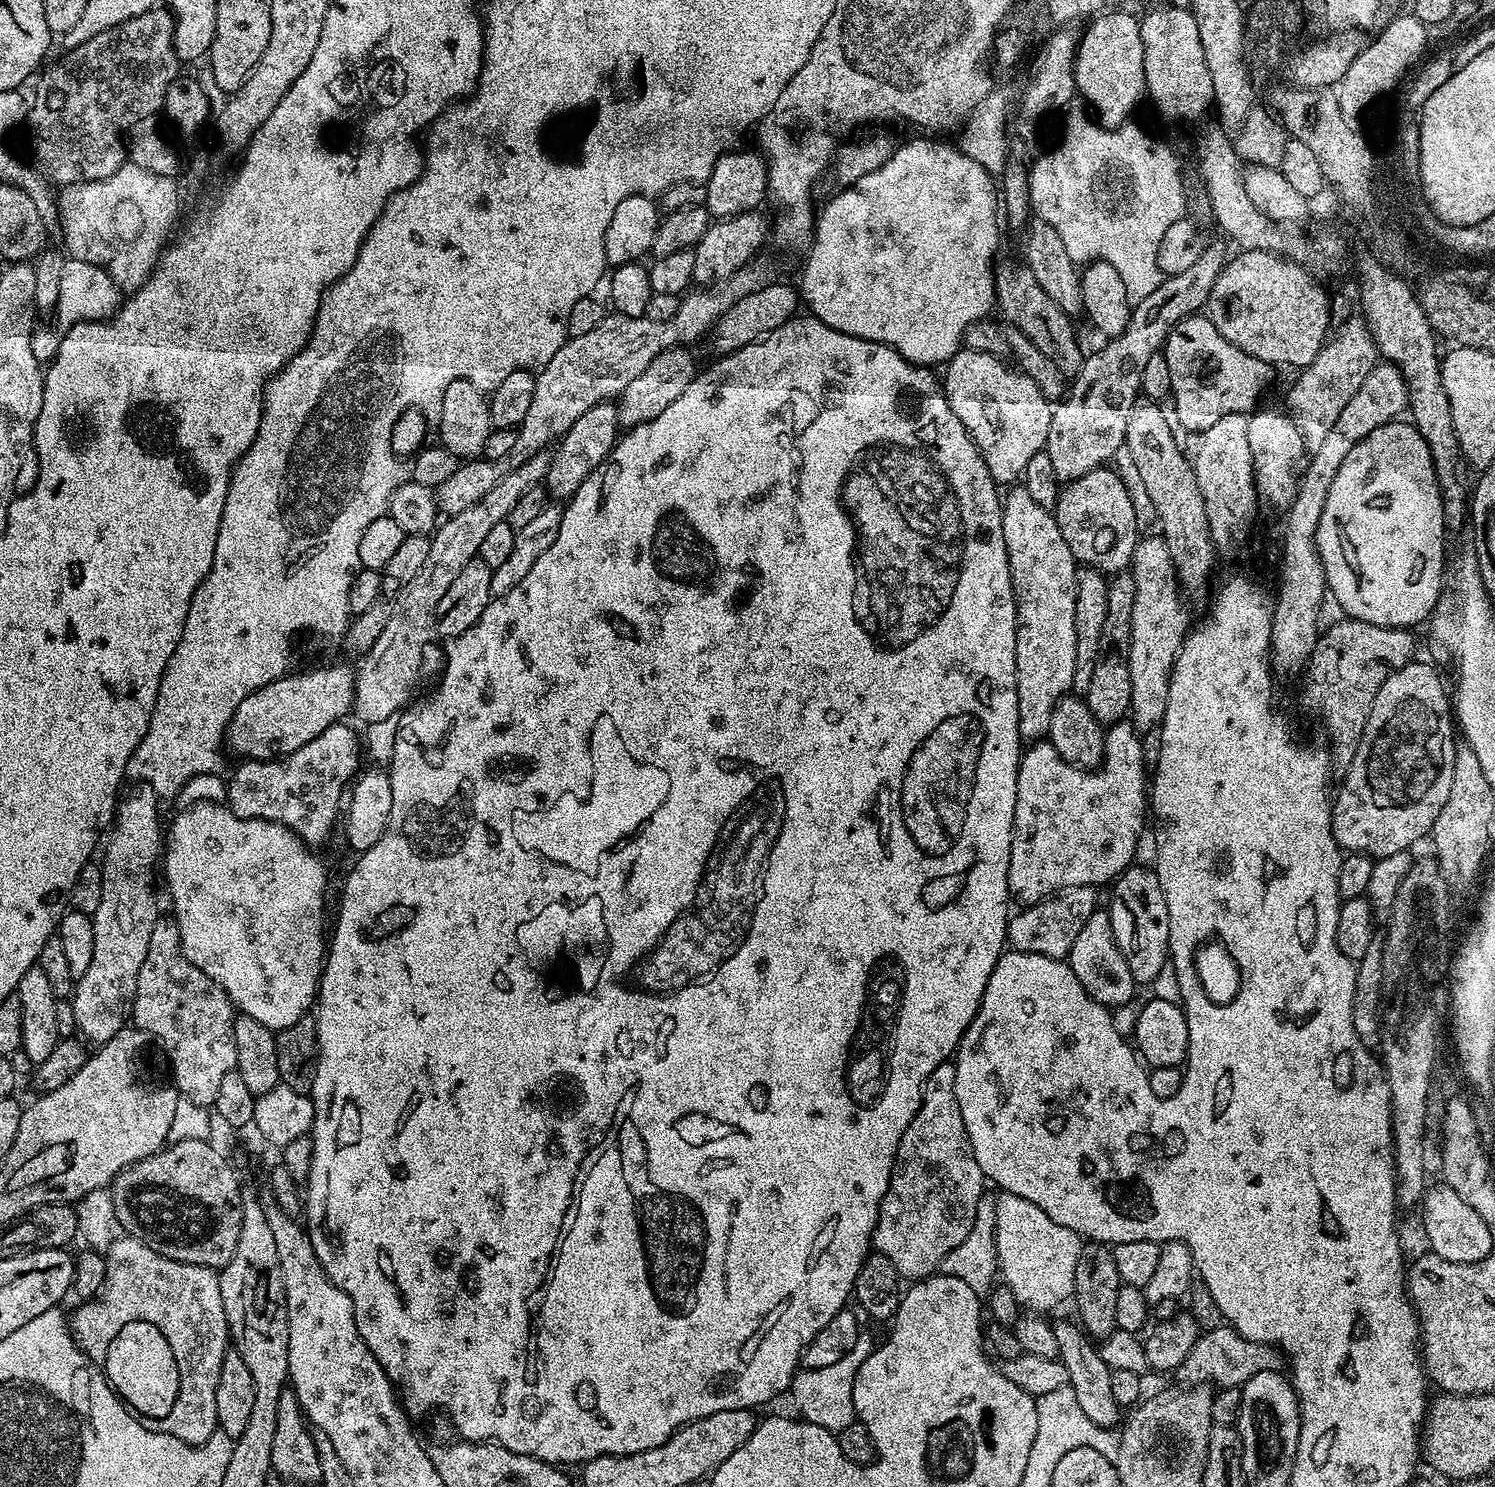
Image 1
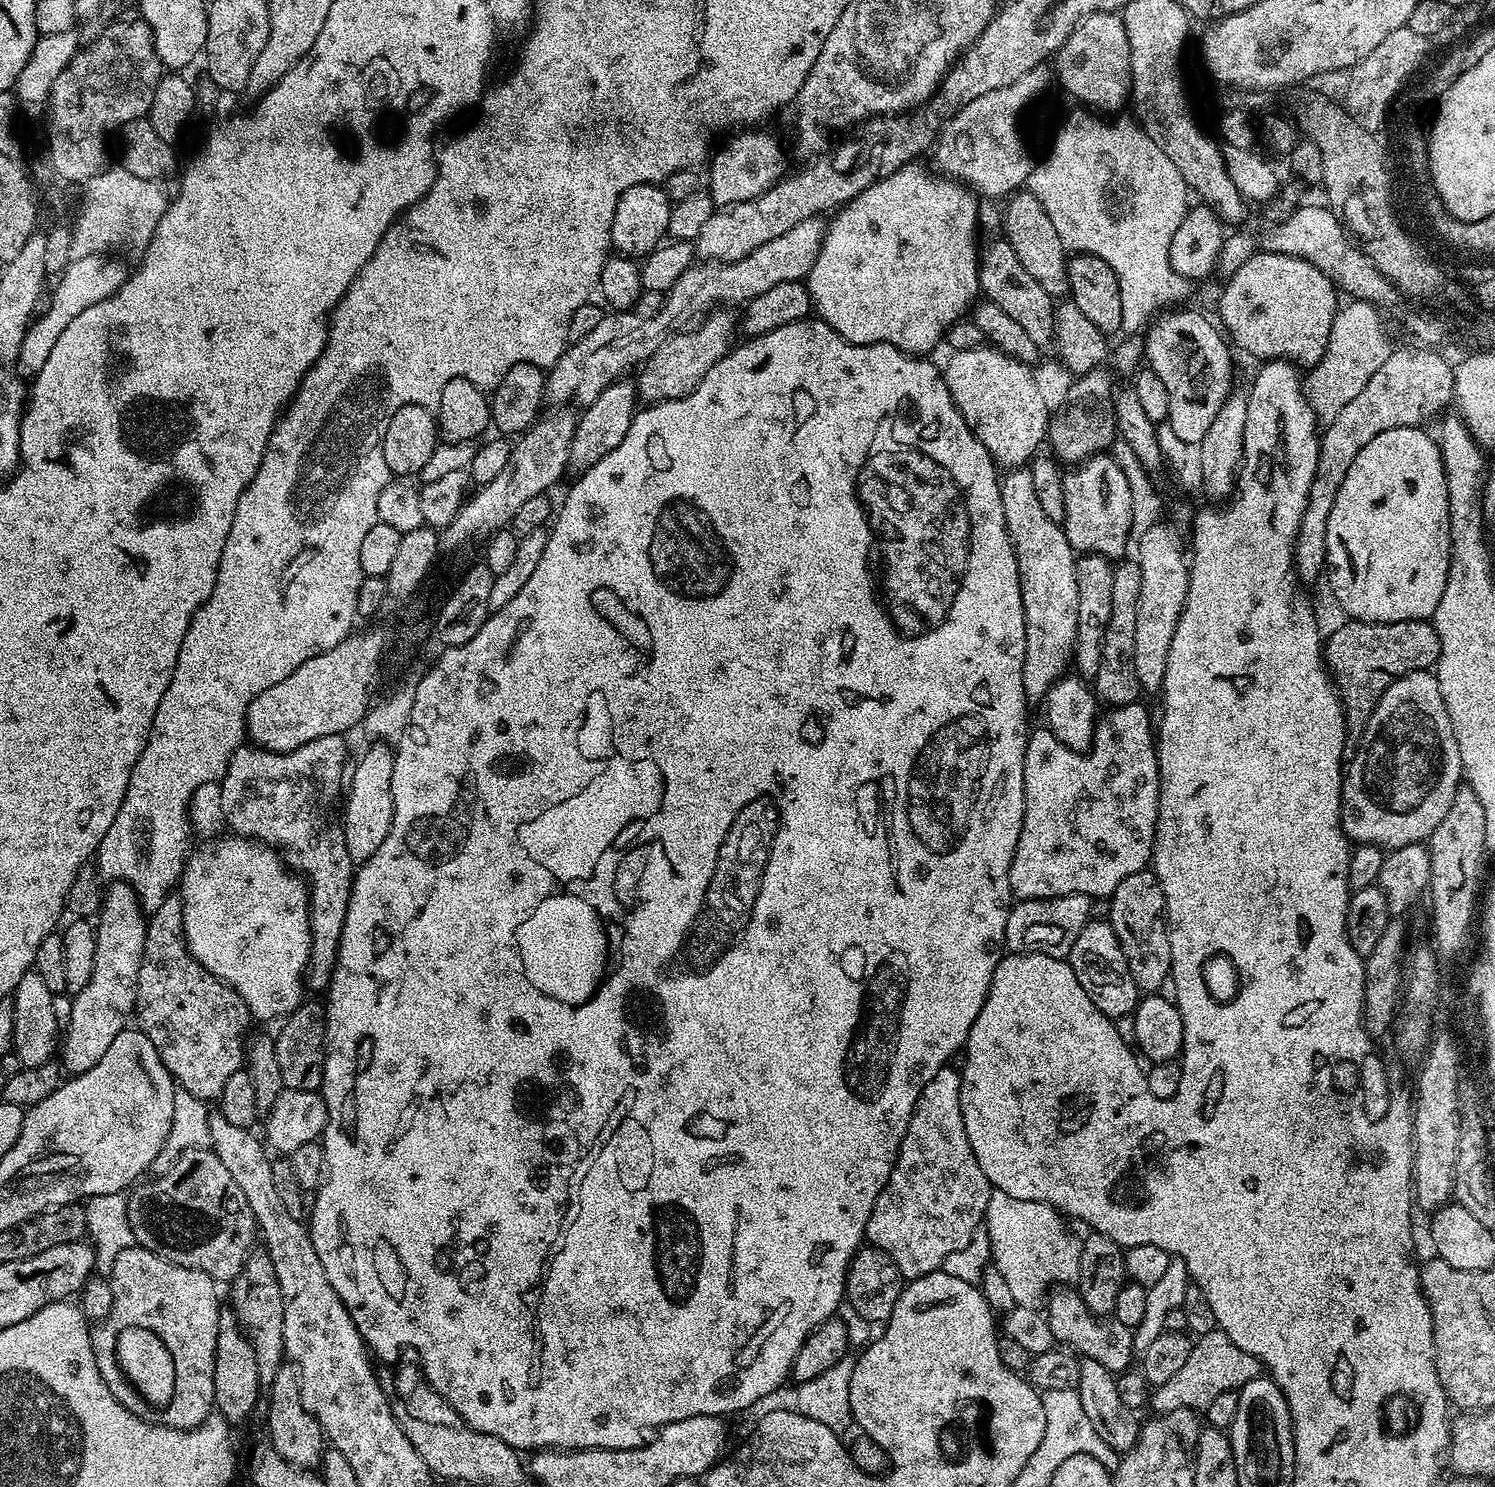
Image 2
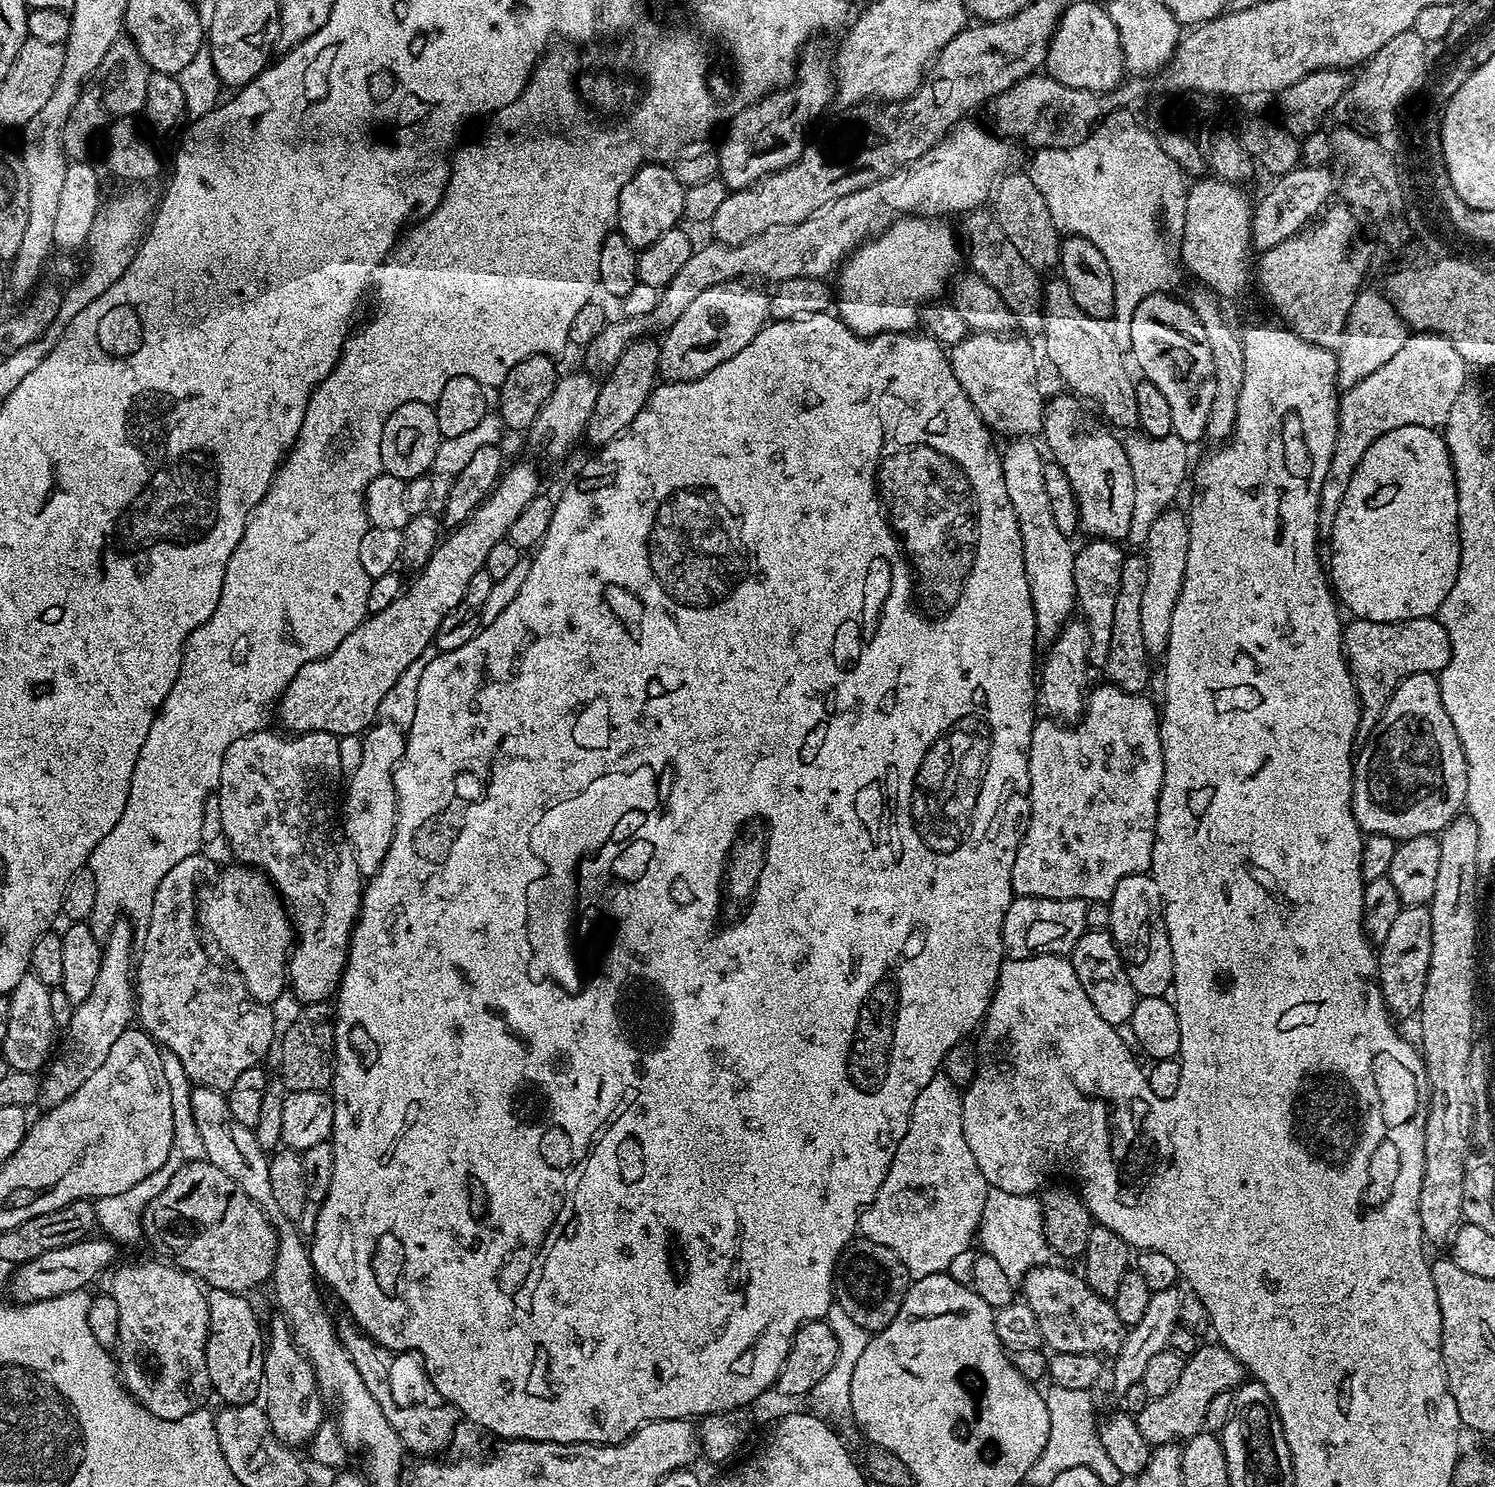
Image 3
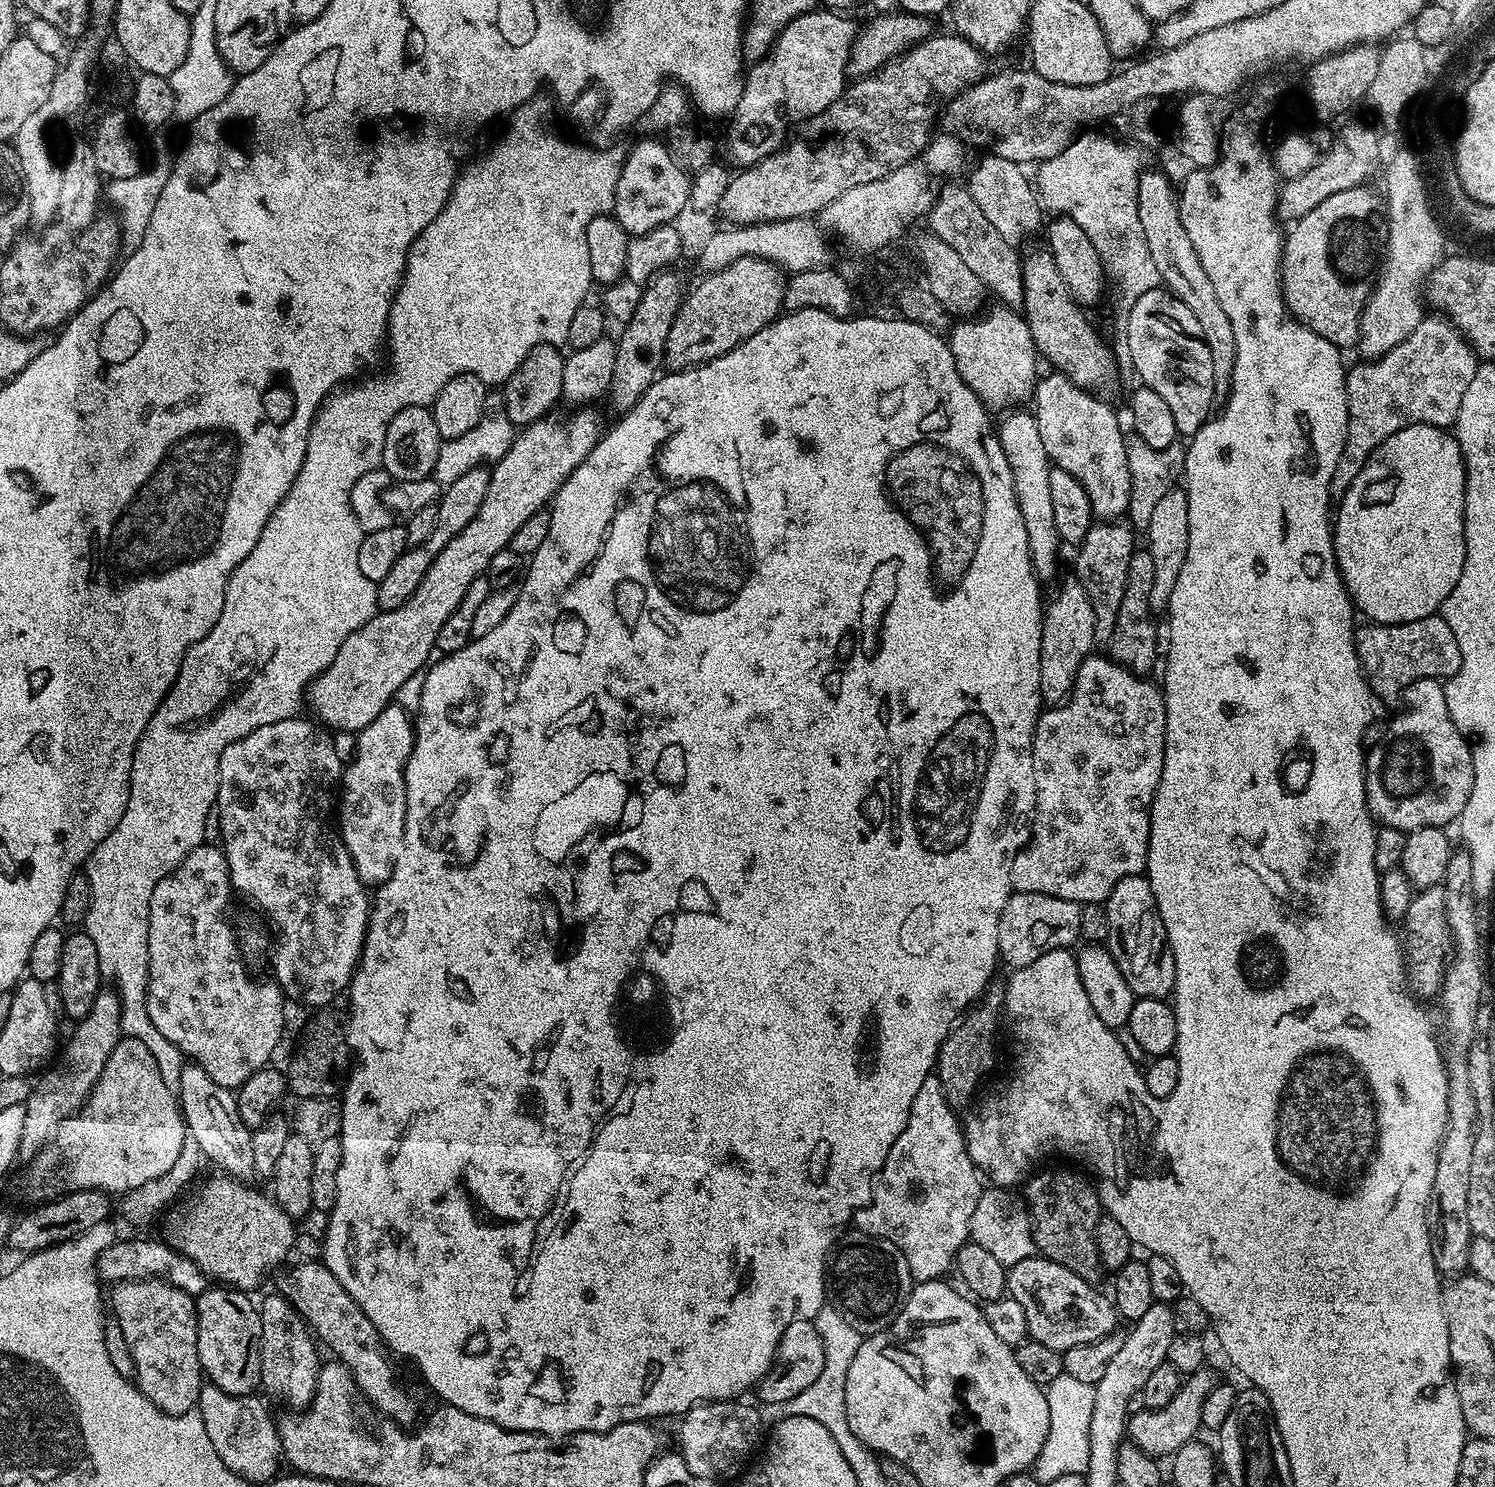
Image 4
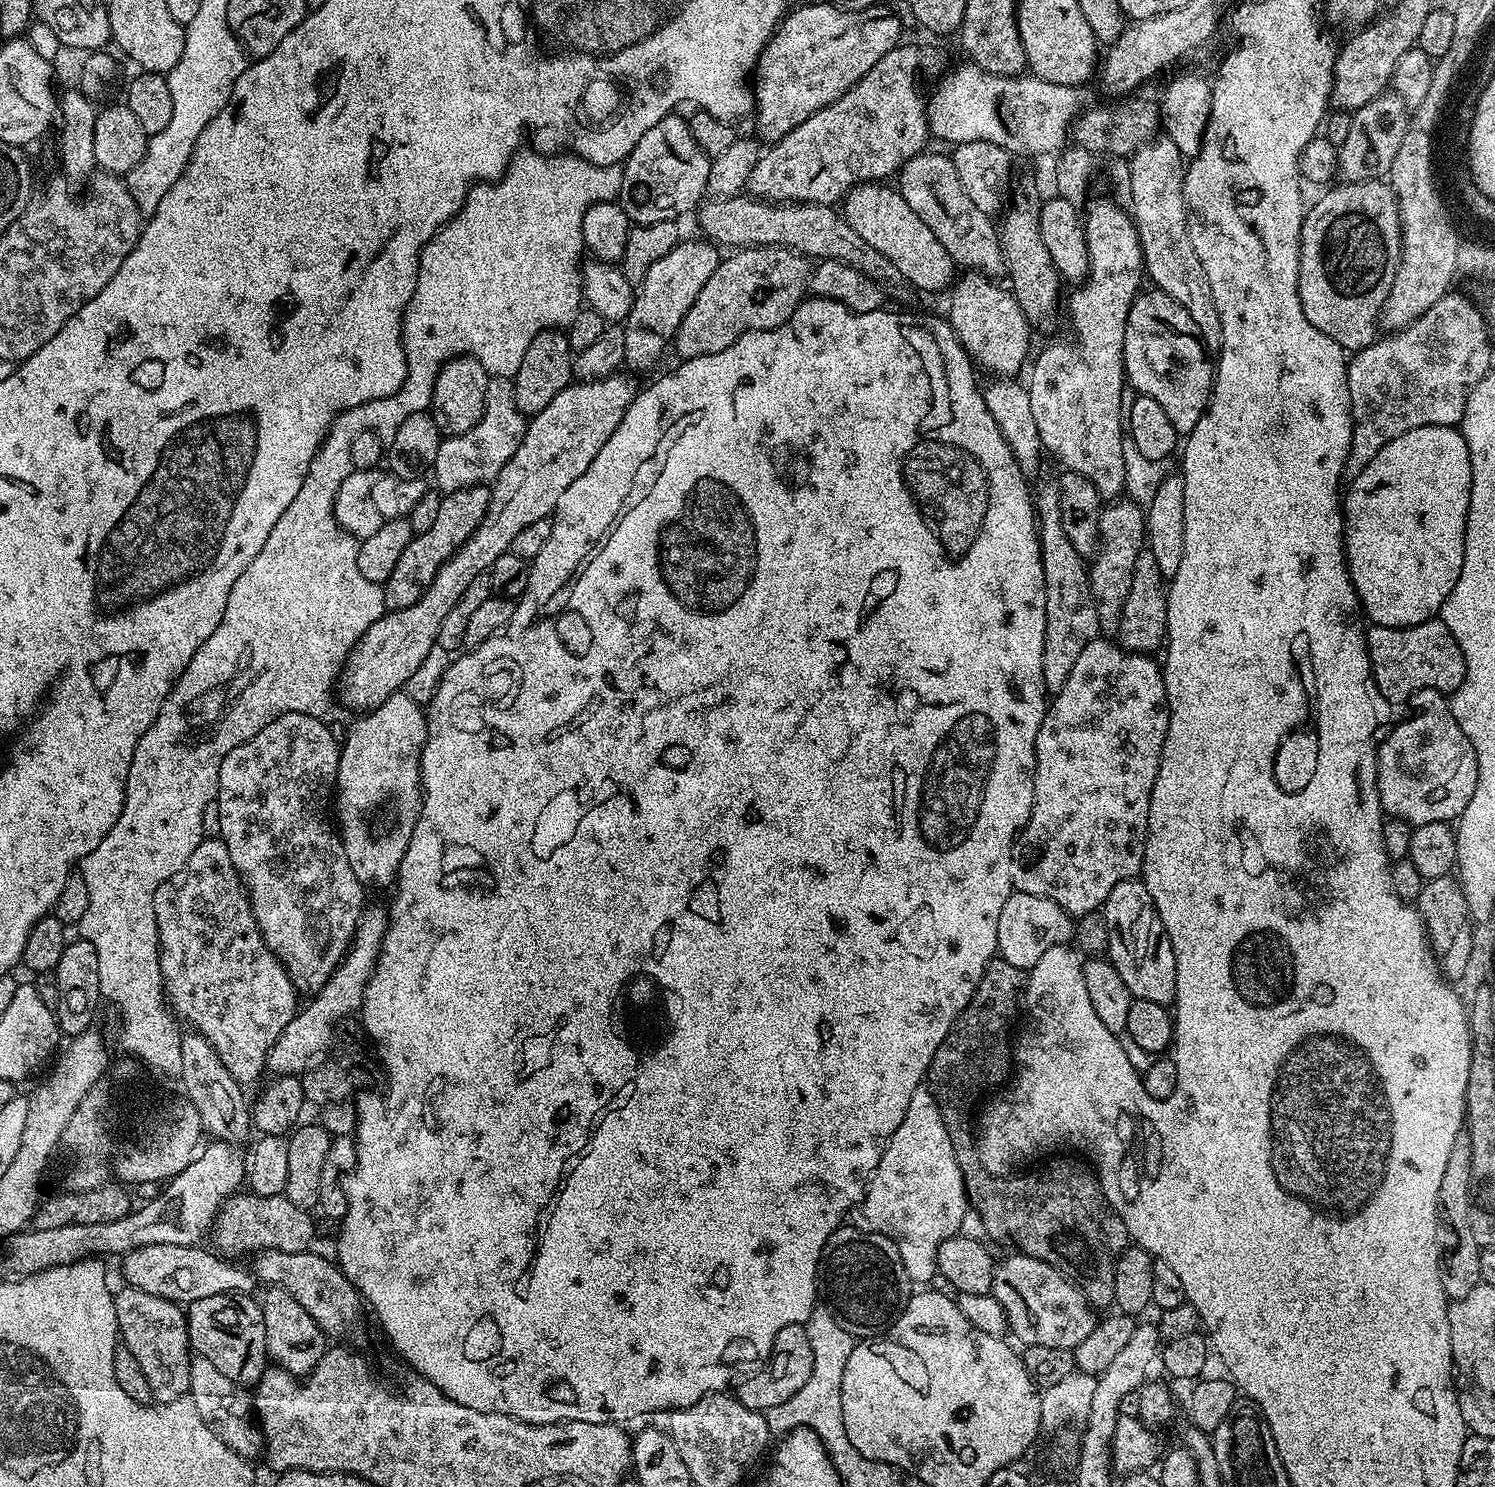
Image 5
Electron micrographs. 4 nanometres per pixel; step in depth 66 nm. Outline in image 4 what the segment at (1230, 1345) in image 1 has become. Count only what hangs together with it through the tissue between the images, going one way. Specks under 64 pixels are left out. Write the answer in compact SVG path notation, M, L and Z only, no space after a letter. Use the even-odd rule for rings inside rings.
M1208 1370L1191 1373L1181 1383L1174 1398L1170 1399L1164 1408L1149 1408L1129 1415L1126 1429L1127 1439L1148 1456L1153 1458L1171 1457L1173 1452L1177 1452L1182 1446L1186 1446L1186 1442L1194 1439L1199 1433L1196 1431L1201 1431L1202 1402L1206 1402L1206 1394L1210 1394L1210 1390L1216 1387L1217 1383L1217 1377L1212 1377Z

